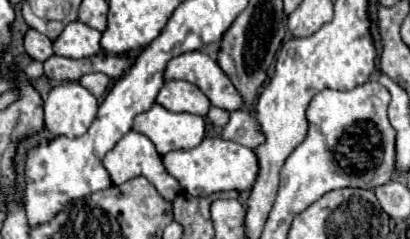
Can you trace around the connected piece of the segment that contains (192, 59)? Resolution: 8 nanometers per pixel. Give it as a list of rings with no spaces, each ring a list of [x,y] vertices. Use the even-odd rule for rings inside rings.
[[[196,50],[172,58],[166,64],[164,80],[192,82],[208,96],[214,106],[224,108],[228,112],[242,108],[242,98],[228,80],[228,76],[220,70],[218,62],[204,52]]]

